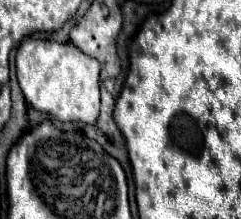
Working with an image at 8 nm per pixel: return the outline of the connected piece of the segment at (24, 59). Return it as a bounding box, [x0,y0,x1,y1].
[16,39,100,125]

